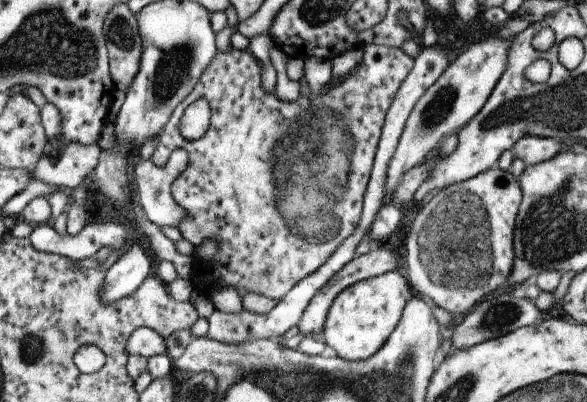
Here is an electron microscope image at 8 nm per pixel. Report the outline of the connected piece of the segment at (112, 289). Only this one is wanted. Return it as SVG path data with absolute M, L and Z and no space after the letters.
M135 244L125 256L121 256L107 272L103 286L103 302L115 304L141 288L141 284L153 274L153 260L141 244Z

